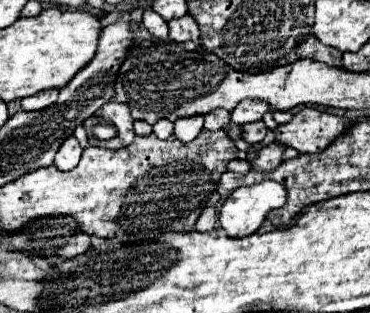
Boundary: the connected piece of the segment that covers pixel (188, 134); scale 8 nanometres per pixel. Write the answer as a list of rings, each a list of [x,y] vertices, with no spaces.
[[[204,116],[180,118],[178,122],[174,122],[174,136],[182,142],[192,142],[202,128],[204,128]]]

